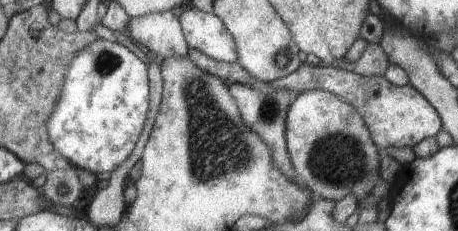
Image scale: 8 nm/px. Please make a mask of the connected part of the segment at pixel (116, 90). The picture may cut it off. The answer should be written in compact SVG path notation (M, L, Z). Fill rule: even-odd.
M99 38L70 61L64 84L60 91L60 98L56 102L55 113L50 117L48 126L55 149L71 161L73 168L87 170L94 174L112 173L128 157L135 145L149 111L149 79L147 79L147 65L131 53L127 47L119 42L111 42Z

